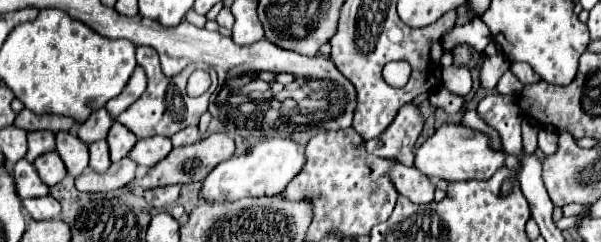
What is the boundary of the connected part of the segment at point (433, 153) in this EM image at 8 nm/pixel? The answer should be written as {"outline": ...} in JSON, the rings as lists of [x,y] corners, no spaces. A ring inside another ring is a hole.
{"outline":[[[443,124],[415,152],[417,170],[427,174],[429,178],[443,178],[447,182],[491,178],[503,166],[503,162],[505,162],[505,154],[491,150],[485,134],[479,134],[459,124]]]}

